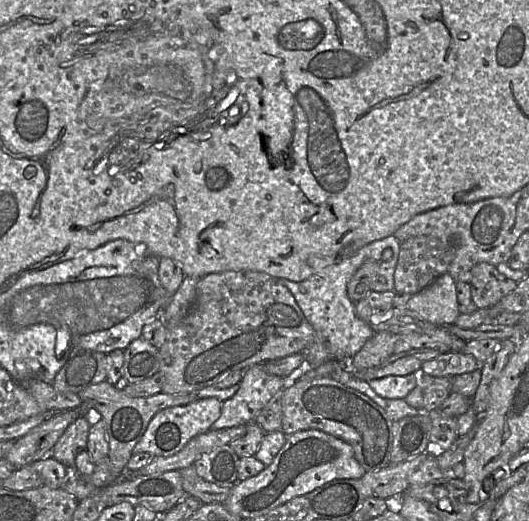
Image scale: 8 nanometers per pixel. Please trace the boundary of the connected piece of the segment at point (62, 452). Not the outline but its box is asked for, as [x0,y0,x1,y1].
[50,416,90,471]

